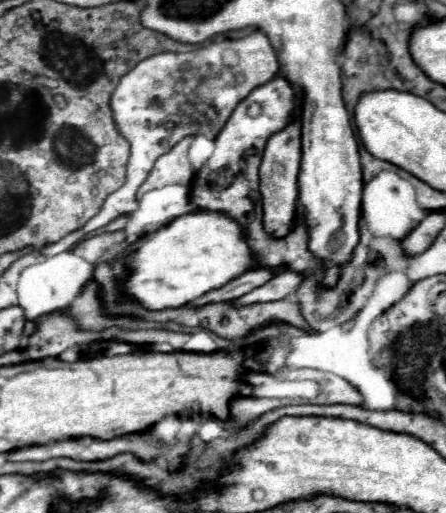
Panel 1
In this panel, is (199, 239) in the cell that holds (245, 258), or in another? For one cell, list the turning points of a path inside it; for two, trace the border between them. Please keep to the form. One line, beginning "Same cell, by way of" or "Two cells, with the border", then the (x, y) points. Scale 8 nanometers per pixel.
Same cell, by way of (228, 243)

